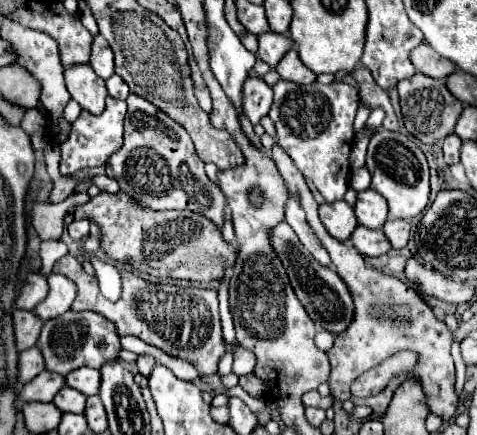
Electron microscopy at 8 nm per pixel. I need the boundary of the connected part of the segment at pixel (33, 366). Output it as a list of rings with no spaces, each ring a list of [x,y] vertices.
[[[30,347],[28,351],[20,353],[20,359],[18,359],[18,381],[20,383],[28,383],[42,371],[44,371],[44,359],[36,347]]]

